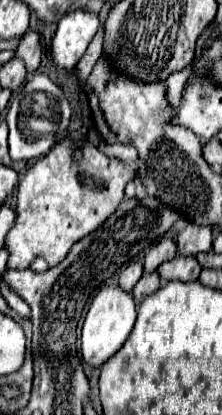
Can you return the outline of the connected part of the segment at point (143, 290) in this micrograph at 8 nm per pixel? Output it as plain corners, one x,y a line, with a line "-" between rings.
150,273
150,275
142,275
140,277
140,283
136,283
136,287
132,289
132,295
134,295
134,301
136,305
140,305
148,295
152,295
156,289
160,287
160,277
158,273

